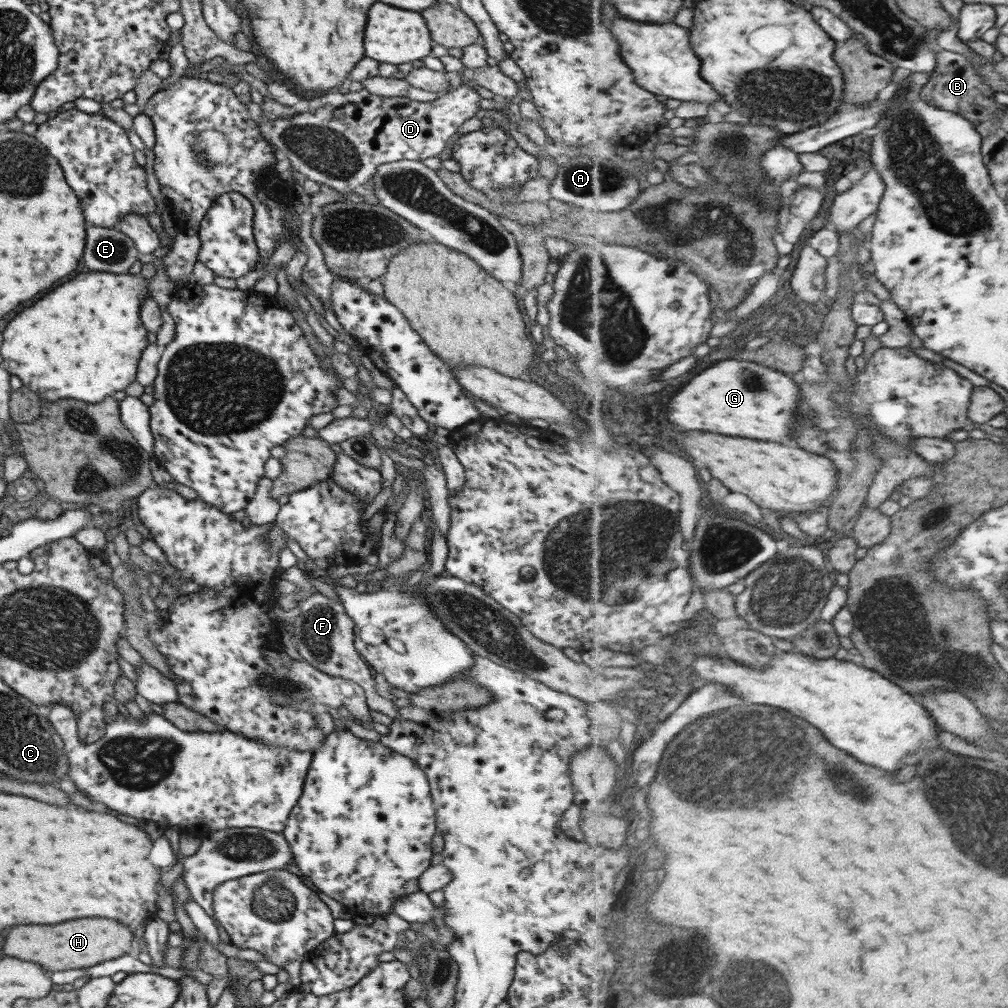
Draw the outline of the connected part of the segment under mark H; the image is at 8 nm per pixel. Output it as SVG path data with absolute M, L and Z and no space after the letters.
M69 920L51 926L15 926L9 928L3 946L2 956L13 956L38 964L49 974L58 970L77 970L89 968L104 960L113 960L128 954L135 946L132 929L116 920Z

